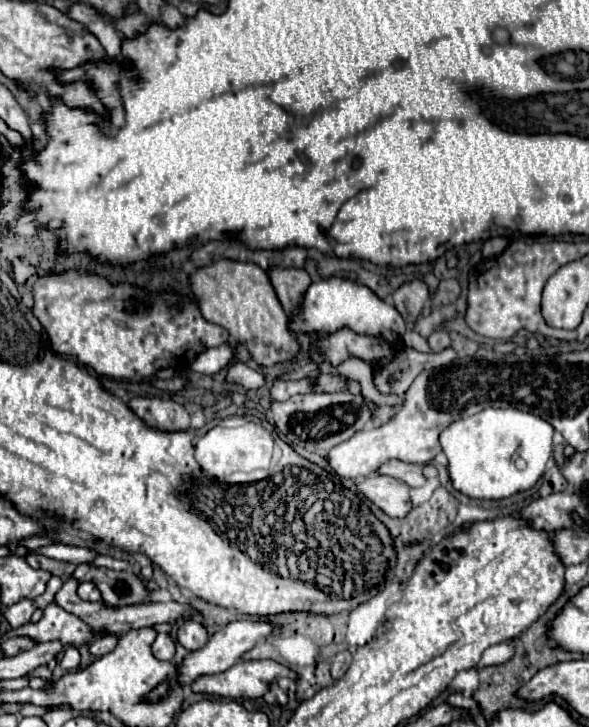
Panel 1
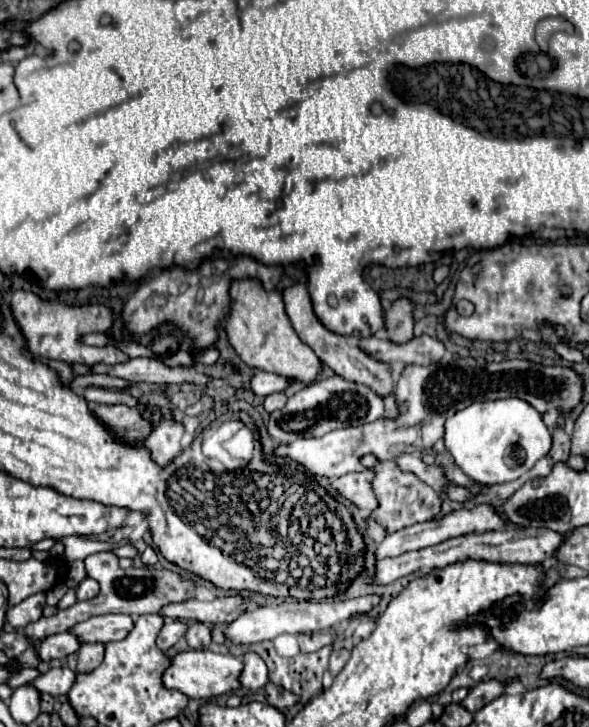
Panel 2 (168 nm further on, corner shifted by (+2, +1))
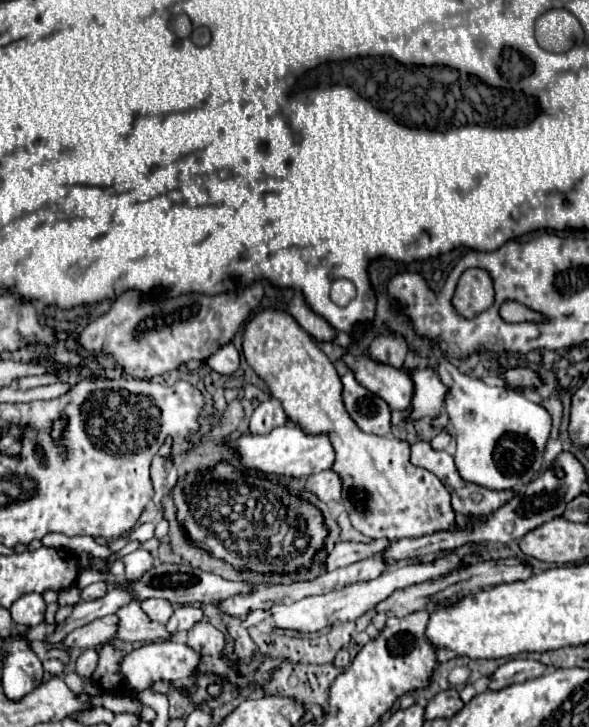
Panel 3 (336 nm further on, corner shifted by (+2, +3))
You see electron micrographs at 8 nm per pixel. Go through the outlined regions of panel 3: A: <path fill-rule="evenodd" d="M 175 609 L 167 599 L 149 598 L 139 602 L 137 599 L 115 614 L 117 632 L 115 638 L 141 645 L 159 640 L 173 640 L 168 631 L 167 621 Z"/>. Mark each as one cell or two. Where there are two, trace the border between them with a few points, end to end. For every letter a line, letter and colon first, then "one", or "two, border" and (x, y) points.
A: two, border (140, 602), (140, 608), (150, 618), (166, 624)

